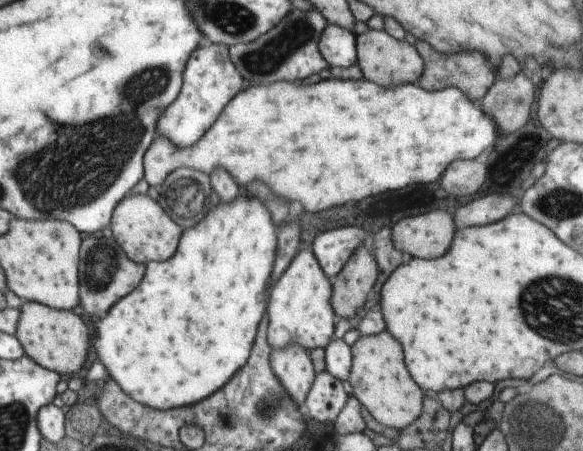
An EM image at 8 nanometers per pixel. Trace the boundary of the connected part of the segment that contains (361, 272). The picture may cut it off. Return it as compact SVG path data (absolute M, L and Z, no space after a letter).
M361 246L332 279L331 305L337 319L357 321L378 276L372 252Z

